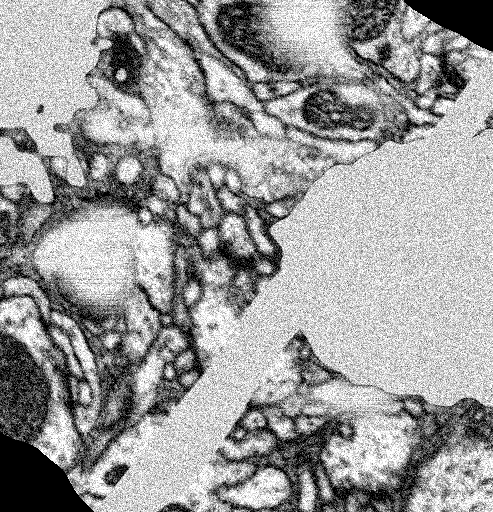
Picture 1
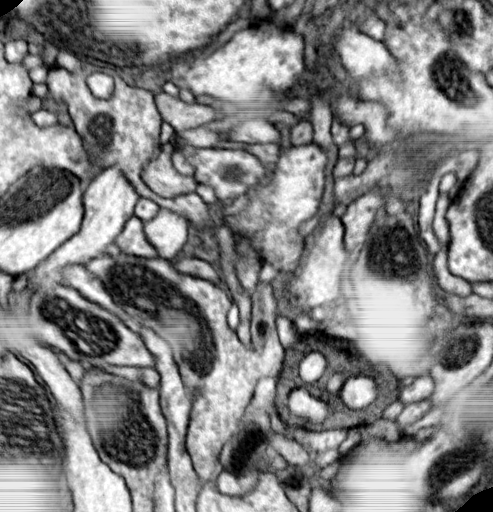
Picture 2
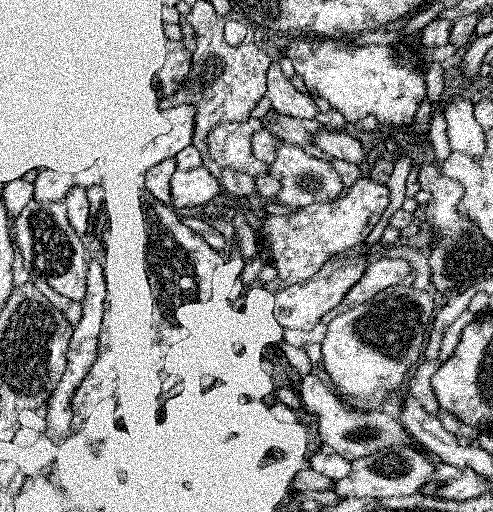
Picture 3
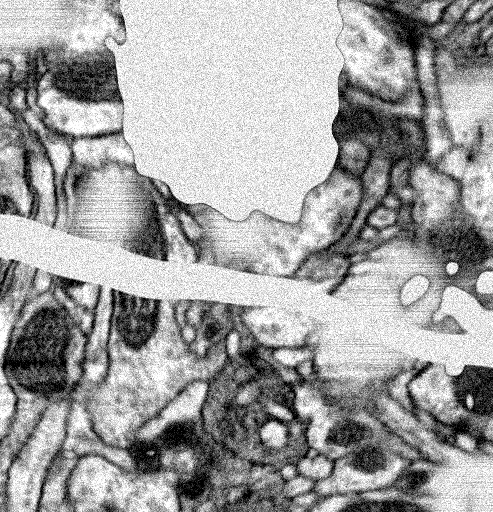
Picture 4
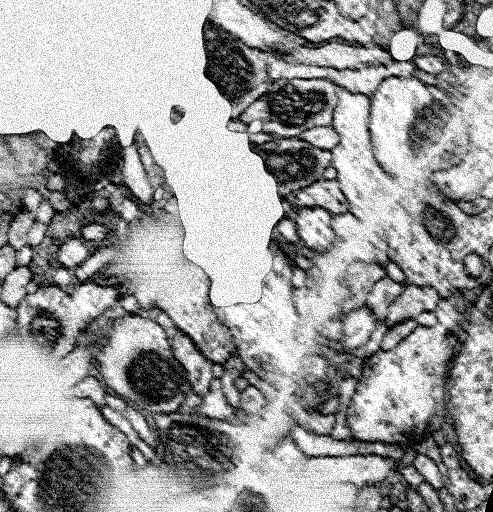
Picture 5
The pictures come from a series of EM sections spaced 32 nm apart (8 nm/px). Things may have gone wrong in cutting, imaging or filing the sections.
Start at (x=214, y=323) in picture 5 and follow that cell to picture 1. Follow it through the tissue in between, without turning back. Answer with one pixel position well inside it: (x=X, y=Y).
(x=152, y=245)

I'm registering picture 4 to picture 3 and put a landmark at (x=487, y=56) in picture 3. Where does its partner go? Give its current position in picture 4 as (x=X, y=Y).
(x=481, y=39)

